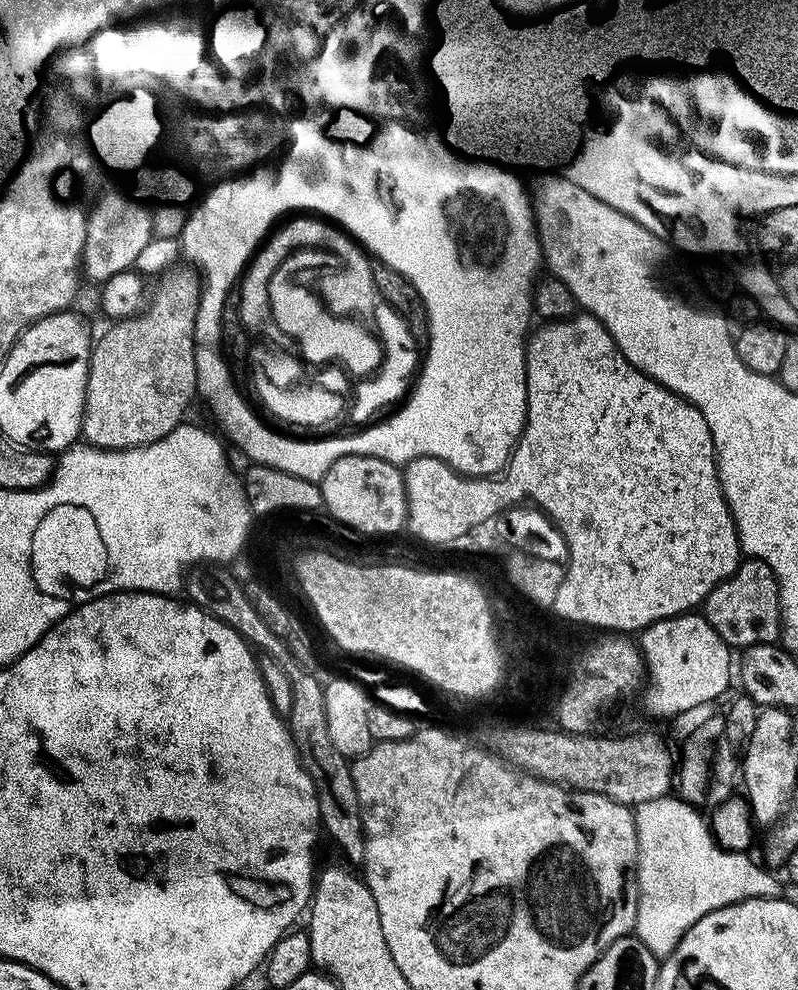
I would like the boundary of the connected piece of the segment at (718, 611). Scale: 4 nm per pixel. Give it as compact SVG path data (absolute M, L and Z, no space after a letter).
M741 559L734 574L710 590L702 605L702 615L729 649L743 650L755 644L776 644L780 640L781 629L778 582L761 560Z

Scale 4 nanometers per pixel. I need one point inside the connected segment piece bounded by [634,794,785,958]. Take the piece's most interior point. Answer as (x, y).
(683, 873)

